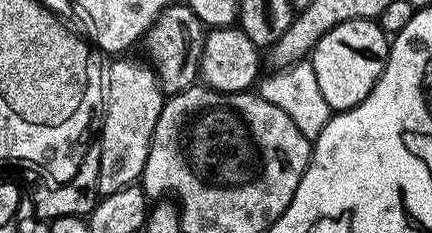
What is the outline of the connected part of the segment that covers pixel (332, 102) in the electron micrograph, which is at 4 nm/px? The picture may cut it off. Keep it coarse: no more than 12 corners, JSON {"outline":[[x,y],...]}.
{"outline":[[349,20],[308,59],[330,109],[368,98],[390,45],[374,20]]}

